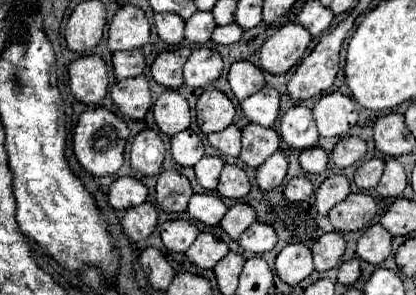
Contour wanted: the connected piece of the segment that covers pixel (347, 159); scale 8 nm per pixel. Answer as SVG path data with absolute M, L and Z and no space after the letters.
M343 137L335 145L331 159L337 167L349 167L367 153L367 143L361 137Z

